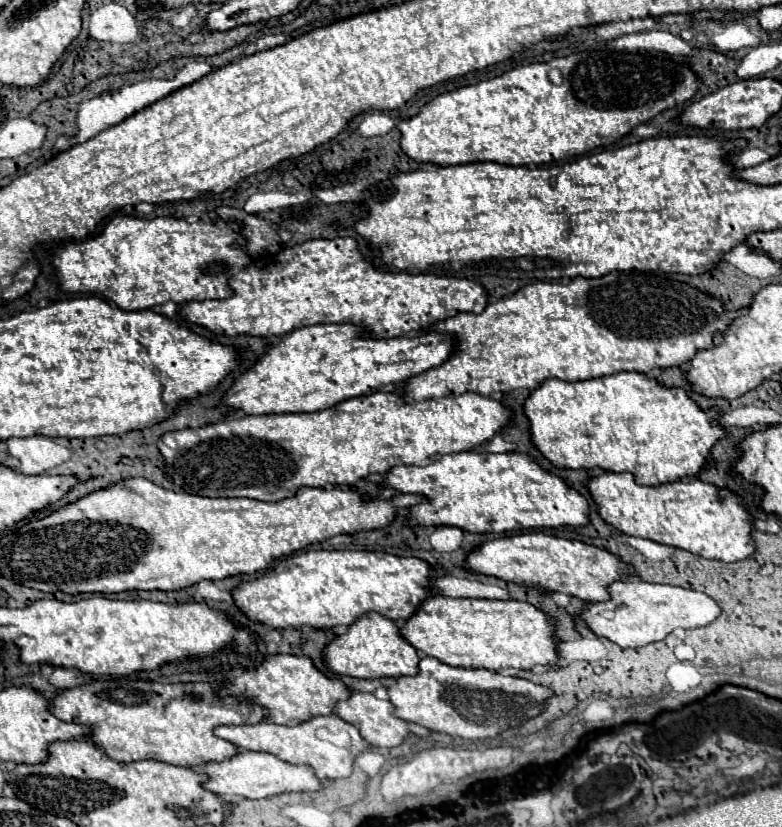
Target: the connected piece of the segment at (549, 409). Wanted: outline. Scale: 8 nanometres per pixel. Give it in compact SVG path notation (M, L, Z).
M616 373L616 375L608 375L608 377L598 377L598 379L586 379L586 381L576 381L576 383L568 383L568 381L560 381L560 379L546 379L538 389L534 389L528 399L524 401L524 415L530 421L530 439L532 445L554 465L554 467L562 467L562 469L604 469L604 471L628 471L634 475L634 479L640 485L662 485L662 483L670 483L670 481L678 481L682 477L694 477L708 459L710 447L714 445L714 441L718 441L720 437L724 437L724 427L720 423L716 423L718 419L718 409L708 409L702 411L700 407L694 405L694 401L686 395L684 389L666 389L662 387L656 379L646 377L642 373Z

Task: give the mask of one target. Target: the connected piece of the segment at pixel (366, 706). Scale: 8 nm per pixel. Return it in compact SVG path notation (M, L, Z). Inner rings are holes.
M360 691L350 693L348 699L338 701L334 705L334 713L340 719L346 719L354 727L358 727L360 735L364 737L364 741L368 745L374 745L374 747L396 747L408 735L408 723L392 715L392 703L390 701L380 701L372 693L360 693Z

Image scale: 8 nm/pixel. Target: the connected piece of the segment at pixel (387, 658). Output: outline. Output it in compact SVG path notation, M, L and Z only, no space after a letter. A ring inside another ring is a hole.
M366 613L348 627L344 635L334 637L324 647L324 665L336 675L376 679L376 677L402 677L418 673L418 651L400 637L398 625L378 613Z

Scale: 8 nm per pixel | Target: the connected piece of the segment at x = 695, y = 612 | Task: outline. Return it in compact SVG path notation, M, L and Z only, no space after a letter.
M632 579L628 583L614 581L608 587L610 599L602 603L586 603L580 613L580 619L588 625L592 633L598 637L606 637L622 649L628 647L644 647L654 641L666 639L676 629L694 629L712 623L720 615L720 607L706 593L698 593L692 589L646 583L640 579Z

